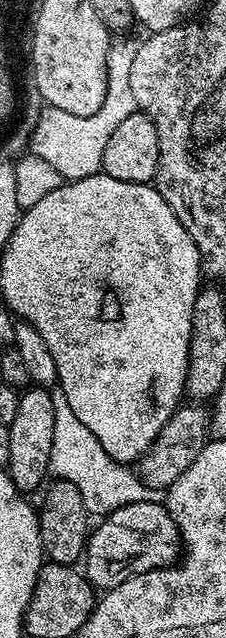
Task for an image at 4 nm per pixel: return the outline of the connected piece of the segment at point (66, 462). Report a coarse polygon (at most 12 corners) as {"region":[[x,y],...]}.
{"region":[[51,392],[50,475],[73,482],[88,517],[163,504]]}

